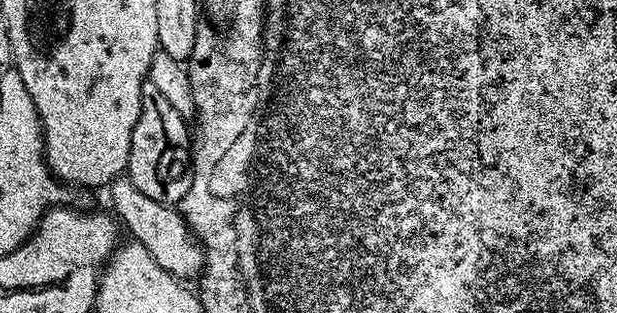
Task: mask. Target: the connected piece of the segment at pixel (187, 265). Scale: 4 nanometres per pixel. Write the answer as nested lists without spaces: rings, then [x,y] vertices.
[[[123,176],[115,182],[111,182],[108,193],[110,193],[110,202],[114,205],[113,213],[116,215],[117,221],[124,227],[125,233],[127,230],[133,241],[148,248],[152,260],[156,260],[156,264],[160,264],[160,268],[164,268],[173,278],[179,280],[197,279],[201,275],[204,265],[203,246],[198,238],[191,234],[185,218],[173,205],[157,202],[144,196],[144,192],[140,192],[140,188],[136,188],[136,184],[132,184],[129,176]]]

